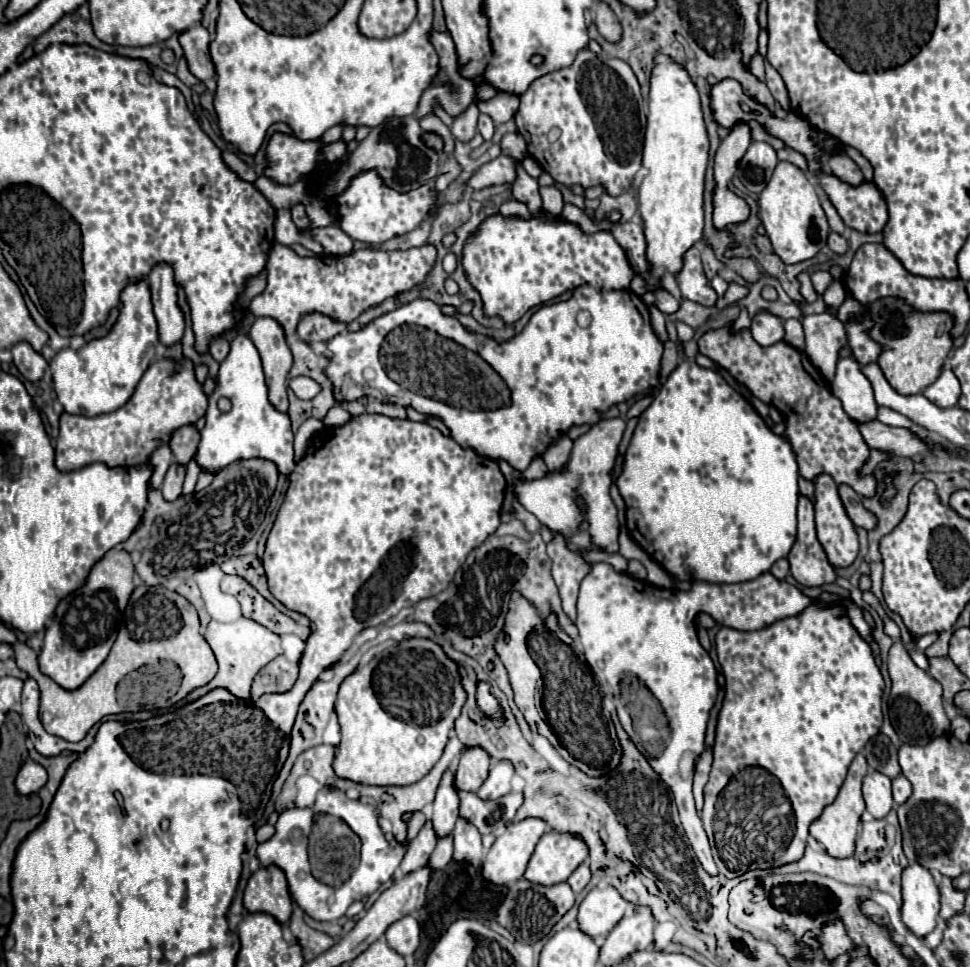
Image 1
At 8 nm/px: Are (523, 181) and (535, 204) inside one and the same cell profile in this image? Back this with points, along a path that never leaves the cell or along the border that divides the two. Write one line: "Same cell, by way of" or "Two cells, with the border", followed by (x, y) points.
Same cell, by way of (531, 198)

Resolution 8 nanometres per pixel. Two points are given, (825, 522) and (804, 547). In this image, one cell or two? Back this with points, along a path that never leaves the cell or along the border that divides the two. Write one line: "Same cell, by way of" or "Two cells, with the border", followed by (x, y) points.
Two cells, with the border (814, 504), (818, 541), (820, 541), (822, 547), (824, 547), (824, 551), (826, 551), (826, 555), (828, 556), (830, 563), (834, 567)

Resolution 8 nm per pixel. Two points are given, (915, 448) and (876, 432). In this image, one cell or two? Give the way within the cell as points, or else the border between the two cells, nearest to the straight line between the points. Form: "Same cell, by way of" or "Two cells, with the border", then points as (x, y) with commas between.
Same cell, by way of (886, 437)

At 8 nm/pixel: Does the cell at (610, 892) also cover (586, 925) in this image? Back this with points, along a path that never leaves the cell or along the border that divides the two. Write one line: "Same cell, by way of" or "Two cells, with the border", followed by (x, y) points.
Same cell, by way of (608, 913)

